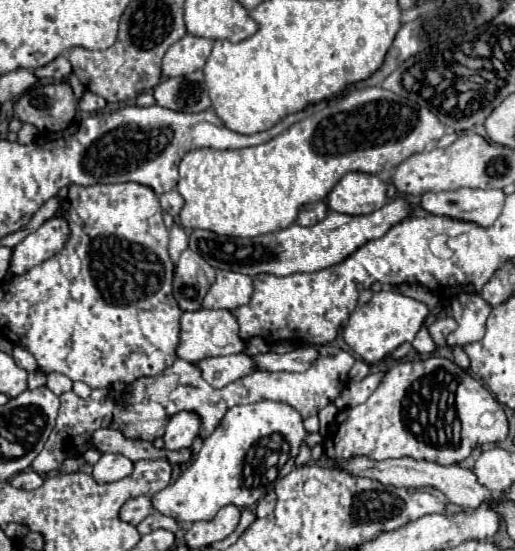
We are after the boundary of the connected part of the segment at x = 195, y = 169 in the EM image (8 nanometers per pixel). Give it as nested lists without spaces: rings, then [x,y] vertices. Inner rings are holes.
[[[383,87],[355,89],[333,105],[327,105],[297,121],[291,129],[285,129],[267,143],[247,149],[219,151],[201,147],[187,151],[179,163],[177,185],[177,191],[185,199],[179,213],[181,225],[185,229],[207,229],[225,237],[257,237],[279,231],[295,223],[301,205],[323,201],[345,173],[361,171],[379,175],[383,171],[391,171],[413,153],[421,153],[429,143],[439,141],[443,135],[443,123],[429,109],[413,105],[413,101]]]

